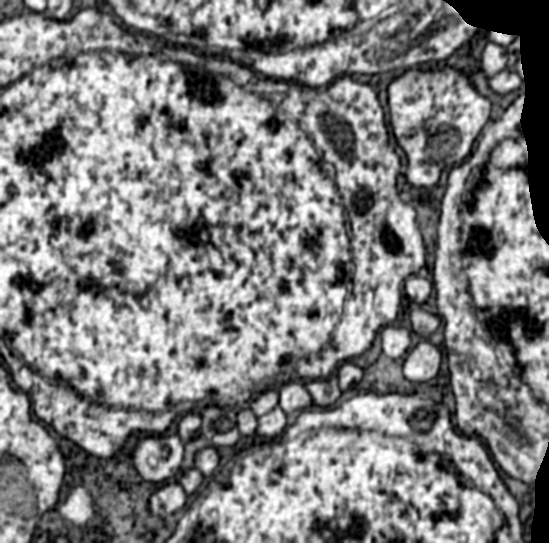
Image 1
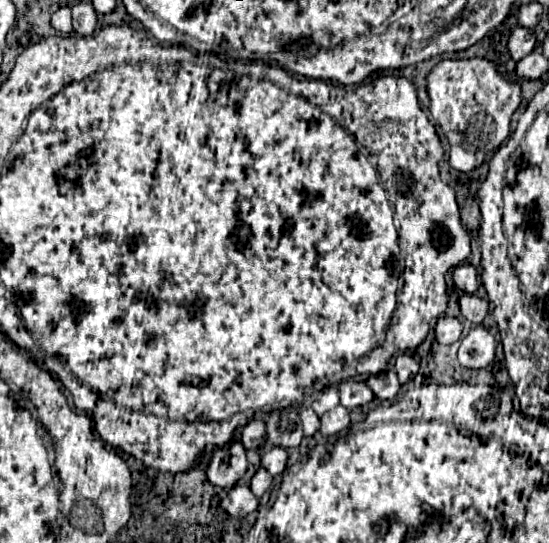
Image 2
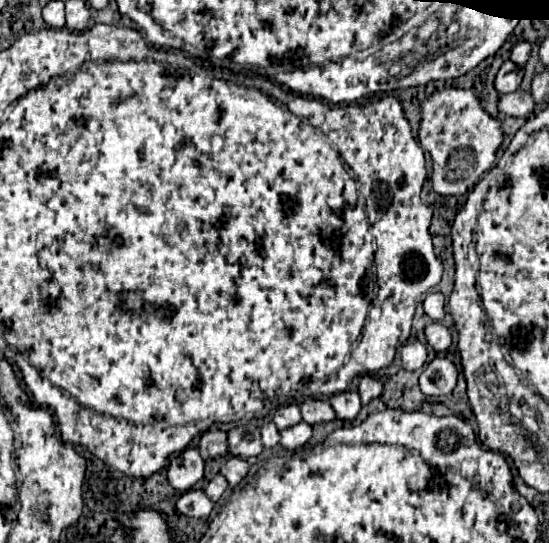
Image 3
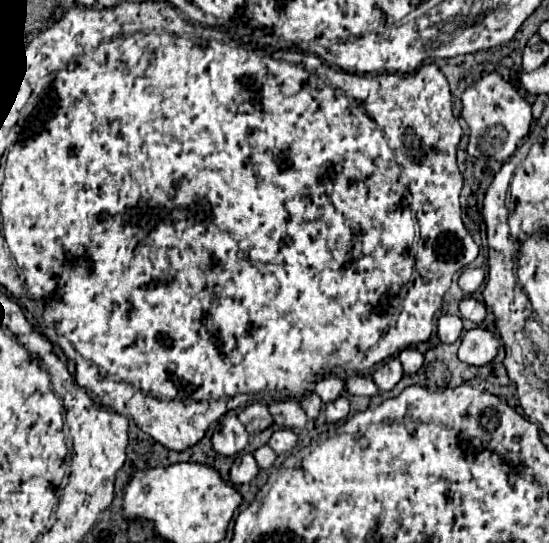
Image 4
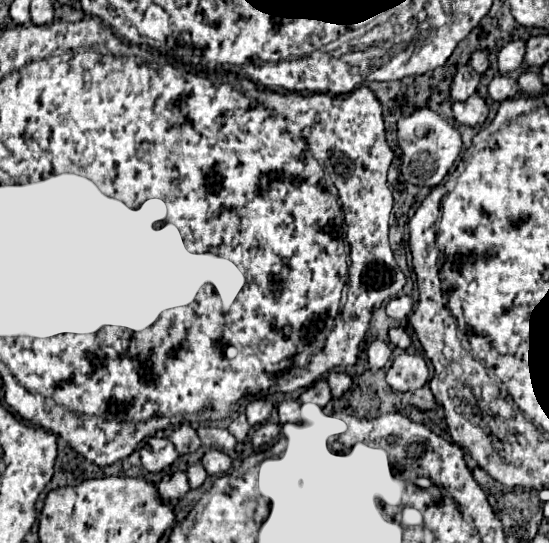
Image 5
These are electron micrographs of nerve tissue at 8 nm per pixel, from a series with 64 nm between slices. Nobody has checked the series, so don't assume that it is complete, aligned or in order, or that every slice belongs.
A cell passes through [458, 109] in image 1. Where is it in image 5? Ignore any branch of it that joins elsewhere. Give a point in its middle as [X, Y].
[431, 145]

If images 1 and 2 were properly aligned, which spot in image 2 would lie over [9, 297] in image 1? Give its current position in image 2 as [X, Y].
[61, 318]

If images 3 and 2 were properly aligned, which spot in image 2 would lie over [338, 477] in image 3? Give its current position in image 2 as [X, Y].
[382, 459]

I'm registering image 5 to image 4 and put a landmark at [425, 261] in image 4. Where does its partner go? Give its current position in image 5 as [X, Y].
[356, 284]

